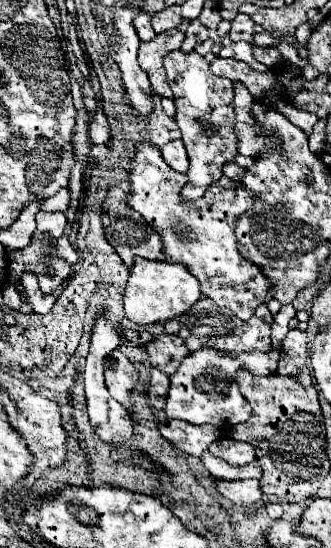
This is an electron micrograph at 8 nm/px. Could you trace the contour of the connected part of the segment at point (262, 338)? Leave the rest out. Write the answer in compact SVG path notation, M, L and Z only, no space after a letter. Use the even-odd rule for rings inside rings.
M200 298L188 312L184 312L180 316L178 336L184 340L184 344L190 352L200 350L200 348L216 348L222 352L252 352L252 350L270 352L272 350L270 324L272 324L272 314L264 304L256 308L254 316L248 322L242 322L230 310L216 306L208 298Z

